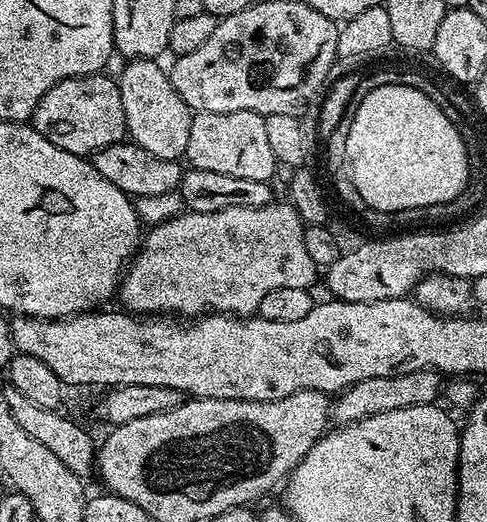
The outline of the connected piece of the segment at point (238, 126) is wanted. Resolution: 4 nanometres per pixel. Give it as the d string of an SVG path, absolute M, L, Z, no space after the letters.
M229 111L228 113L195 113L191 119L189 127L189 143L187 144L187 152L185 161L190 168L200 169L201 171L217 171L221 175L233 175L237 179L257 179L258 181L270 182L271 176L277 170L277 162L273 153L273 147L269 147L269 138L265 131L265 117L262 113L254 113L253 111Z

